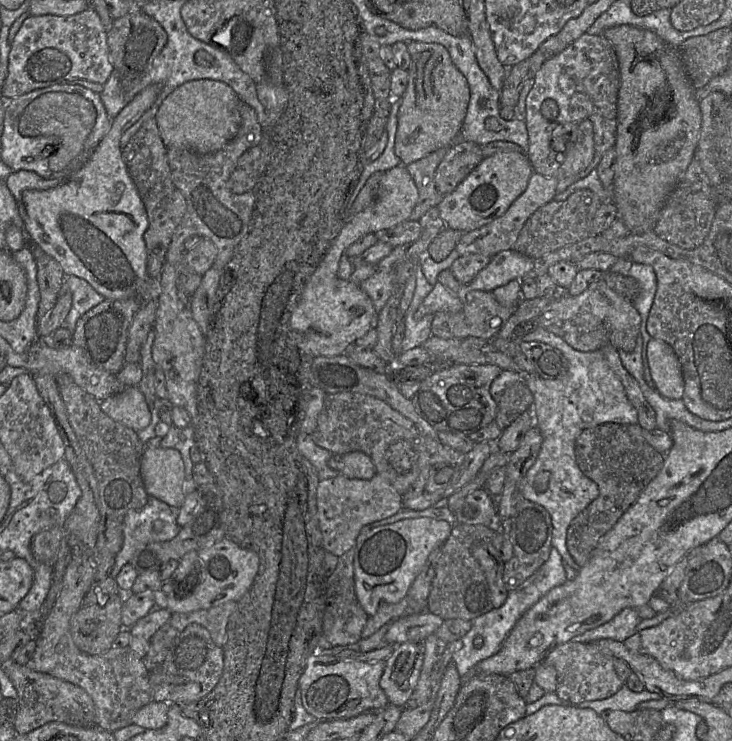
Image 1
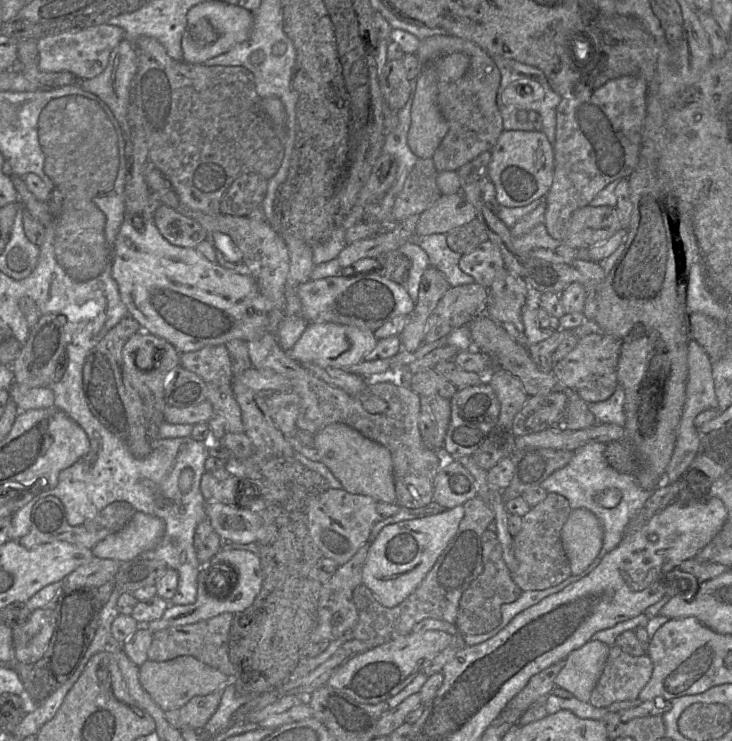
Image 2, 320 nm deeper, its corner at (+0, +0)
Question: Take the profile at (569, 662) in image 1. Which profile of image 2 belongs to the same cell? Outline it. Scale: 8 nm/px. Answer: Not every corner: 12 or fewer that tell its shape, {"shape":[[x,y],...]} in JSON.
{"shape":[[610,646],[589,703],[637,699],[650,680],[646,654]]}

